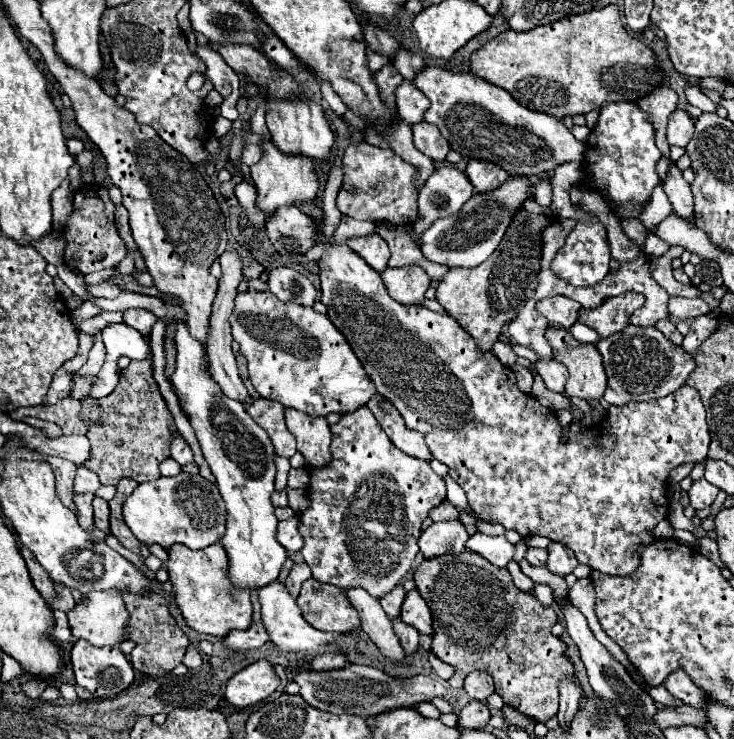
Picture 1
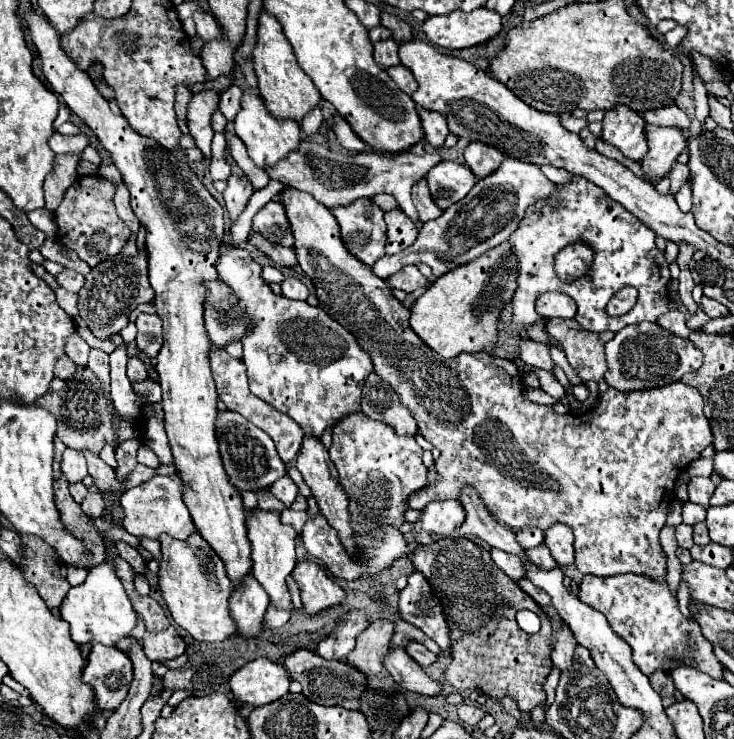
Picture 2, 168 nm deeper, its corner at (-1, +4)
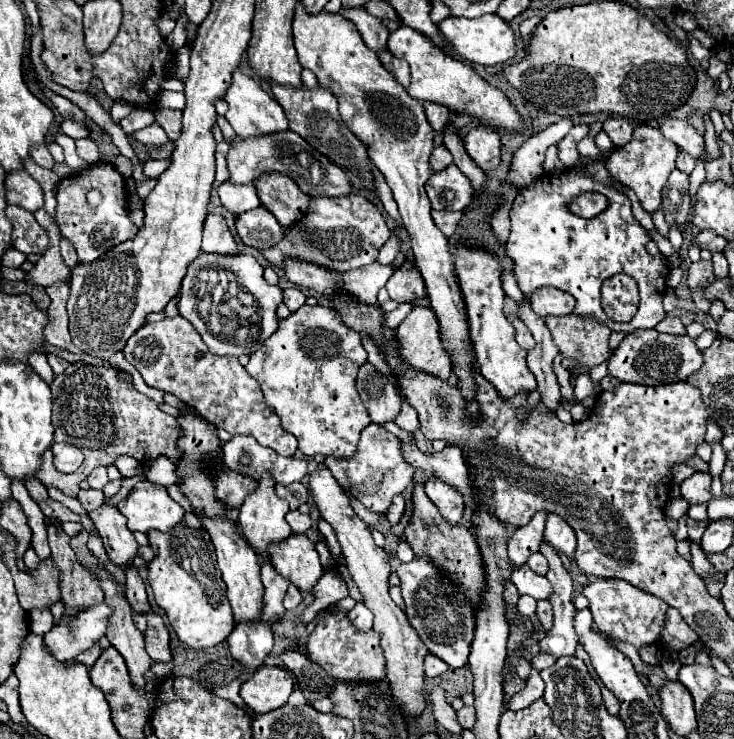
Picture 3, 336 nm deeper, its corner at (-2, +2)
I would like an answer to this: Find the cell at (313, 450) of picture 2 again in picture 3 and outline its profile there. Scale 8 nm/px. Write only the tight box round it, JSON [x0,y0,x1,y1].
[309,465,429,721]

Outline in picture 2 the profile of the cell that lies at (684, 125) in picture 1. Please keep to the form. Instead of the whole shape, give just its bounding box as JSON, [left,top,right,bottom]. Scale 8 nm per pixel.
[640,125,688,181]

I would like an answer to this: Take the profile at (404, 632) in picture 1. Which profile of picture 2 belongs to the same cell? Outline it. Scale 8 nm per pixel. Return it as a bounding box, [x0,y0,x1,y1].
[406,641,436,667]

